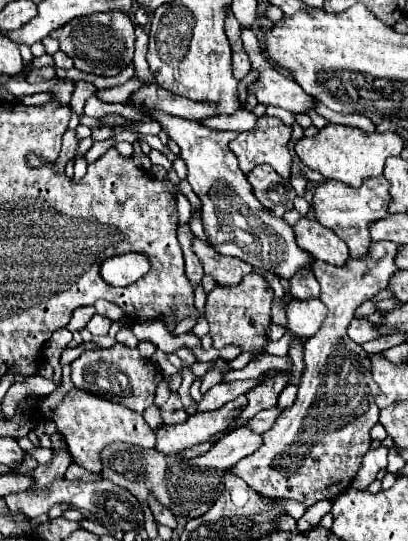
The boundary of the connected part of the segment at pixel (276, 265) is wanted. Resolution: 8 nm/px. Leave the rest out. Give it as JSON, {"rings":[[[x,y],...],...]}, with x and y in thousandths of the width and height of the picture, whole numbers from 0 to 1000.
{"rings":[[[370,211],[370,214],[444,274],[444,292],[458,303],[458,333],[498,377],[493,396],[498,396],[502,433],[517,455],[537,462],[537,470],[576,473],[615,488],[625,499],[650,495],[694,518],[713,518],[738,495],[762,499],[757,492],[767,484],[767,473],[728,455],[718,421],[703,410],[694,410],[694,403],[654,388],[625,366],[605,325],[581,307],[581,292],[561,277],[561,262],[586,244],[522,240],[488,226],[429,218],[414,211]]]}

